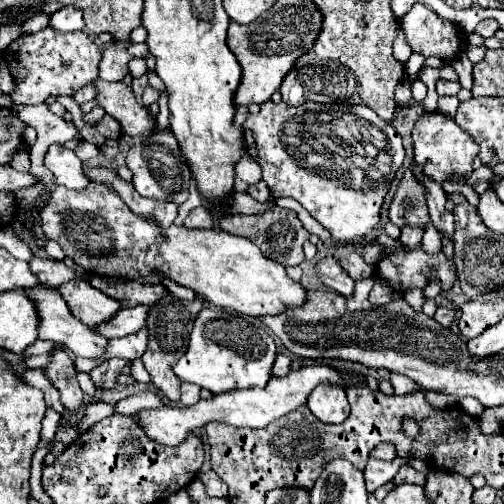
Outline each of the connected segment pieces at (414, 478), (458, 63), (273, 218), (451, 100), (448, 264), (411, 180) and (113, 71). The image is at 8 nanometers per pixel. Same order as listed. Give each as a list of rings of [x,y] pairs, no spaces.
[[[404,465],[404,467],[398,471],[398,475],[394,477],[394,483],[396,483],[396,485],[402,485],[402,483],[424,485],[424,483],[426,483],[426,475],[420,473],[420,471],[416,471],[416,469],[410,467],[410,465]]]
[[[458,55],[460,59],[456,59],[454,63],[452,63],[452,67],[456,69],[456,73],[458,73],[458,77],[460,77],[460,85],[464,87],[464,89],[470,89],[472,87],[472,63],[470,63],[470,59],[466,57],[466,55]]]
[[[272,205],[270,209],[266,209],[264,213],[258,215],[228,215],[222,219],[216,219],[216,227],[252,239],[252,243],[256,243],[260,247],[260,251],[264,253],[264,257],[290,267],[290,265],[300,265],[304,261],[304,251],[302,245],[308,241],[310,233],[304,229],[302,221],[298,219],[296,211],[288,211],[288,209],[280,209],[278,205]]]
[[[440,97],[438,99],[438,111],[444,115],[450,115],[450,117],[456,115],[458,105],[460,105],[460,101],[456,97]]]
[[[400,243],[398,249],[384,249],[380,259],[376,261],[376,273],[374,273],[378,279],[386,281],[388,287],[396,293],[404,293],[408,289],[424,289],[430,281],[440,281],[442,283],[442,291],[450,291],[454,281],[456,281],[456,269],[454,269],[454,261],[448,259],[444,255],[444,251],[436,253],[436,255],[430,255],[422,249],[422,245],[414,247],[414,249],[408,249],[406,245]]]
[[[410,169],[404,171],[404,177],[398,185],[398,191],[390,205],[390,221],[398,227],[402,225],[426,225],[428,219],[428,207],[426,207],[426,195],[424,187],[418,183],[418,179],[412,175]]]
[[[114,41],[110,49],[106,49],[100,61],[100,79],[104,81],[122,81],[128,73],[128,61],[132,55],[126,51],[130,41]]]

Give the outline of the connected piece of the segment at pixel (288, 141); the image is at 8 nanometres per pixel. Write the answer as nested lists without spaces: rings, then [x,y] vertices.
[[[266,101],[256,115],[248,113],[242,131],[246,151],[262,167],[262,179],[270,187],[272,197],[296,199],[338,243],[350,243],[376,231],[382,201],[404,161],[404,147],[396,129],[384,123],[370,107],[350,103],[302,103],[292,107],[284,101]]]

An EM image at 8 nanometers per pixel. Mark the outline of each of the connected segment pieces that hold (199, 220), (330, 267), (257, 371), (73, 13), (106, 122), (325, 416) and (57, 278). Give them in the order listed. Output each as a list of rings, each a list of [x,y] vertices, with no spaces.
[[[196,207],[184,219],[184,227],[190,227],[190,229],[212,229],[214,227],[214,217],[208,211],[208,207]]]
[[[324,257],[322,261],[318,261],[316,273],[318,273],[318,279],[322,283],[326,283],[332,291],[340,293],[342,297],[352,297],[354,295],[354,281],[338,265],[338,261],[334,257]]]
[[[206,305],[194,323],[188,351],[176,363],[174,373],[180,381],[196,383],[202,389],[220,395],[224,391],[264,387],[264,383],[270,379],[274,359],[276,345],[264,325],[250,317]]]
[[[62,7],[52,15],[50,25],[58,31],[78,31],[84,29],[84,19],[82,11],[78,7]]]
[[[104,115],[104,117],[96,123],[96,129],[98,129],[106,139],[118,139],[118,137],[120,137],[120,125],[118,125],[110,115]]]
[[[332,385],[316,387],[312,391],[312,395],[308,397],[306,405],[312,409],[316,419],[320,419],[322,423],[338,425],[338,423],[346,421],[346,417],[350,415],[346,391],[340,387],[332,387]]]
[[[34,257],[30,261],[30,271],[38,277],[38,281],[46,287],[58,287],[74,277],[84,279],[80,273],[74,273],[72,269],[68,269],[62,261],[52,261],[52,259],[38,259]]]

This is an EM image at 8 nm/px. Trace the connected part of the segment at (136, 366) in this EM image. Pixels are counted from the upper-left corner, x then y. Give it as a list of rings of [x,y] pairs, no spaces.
[[[136,359],[136,363],[132,363],[130,375],[132,375],[132,379],[138,381],[138,383],[146,383],[146,385],[150,383],[150,375],[148,375],[148,371],[144,369],[144,365],[142,365],[140,359]]]

